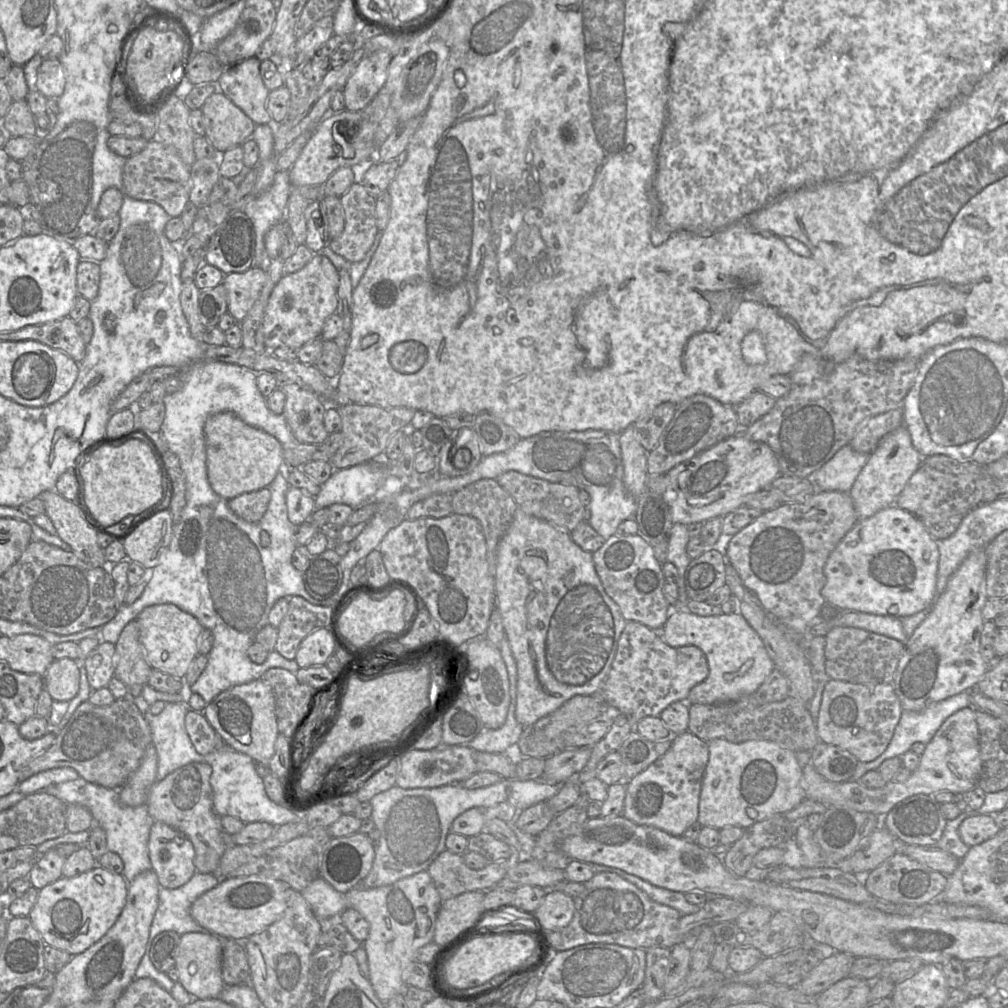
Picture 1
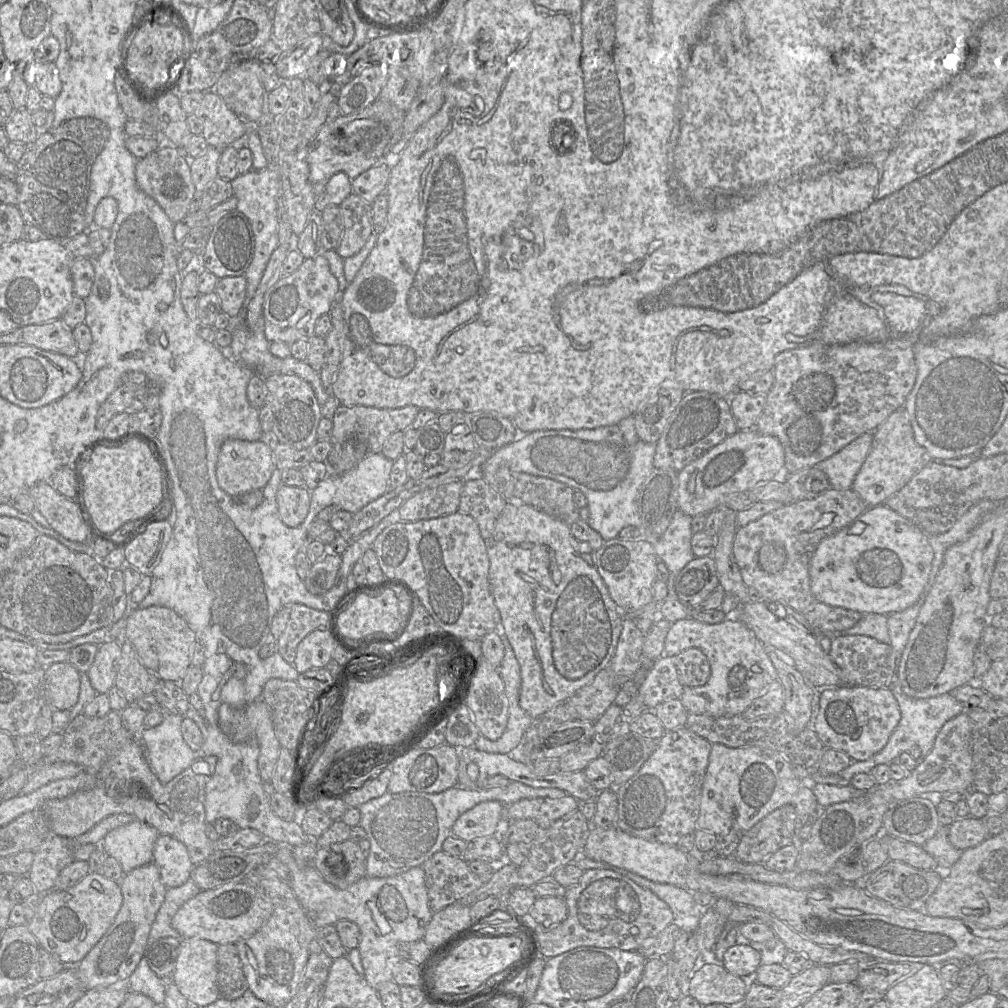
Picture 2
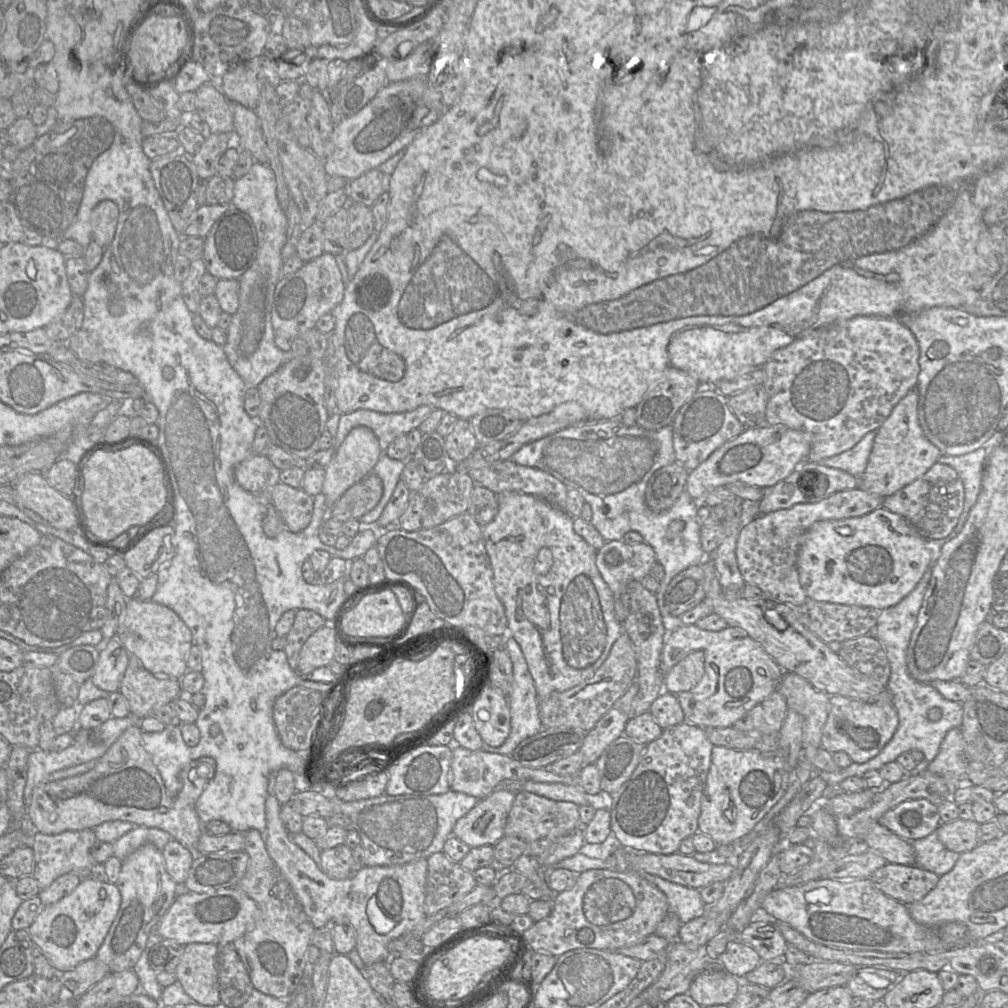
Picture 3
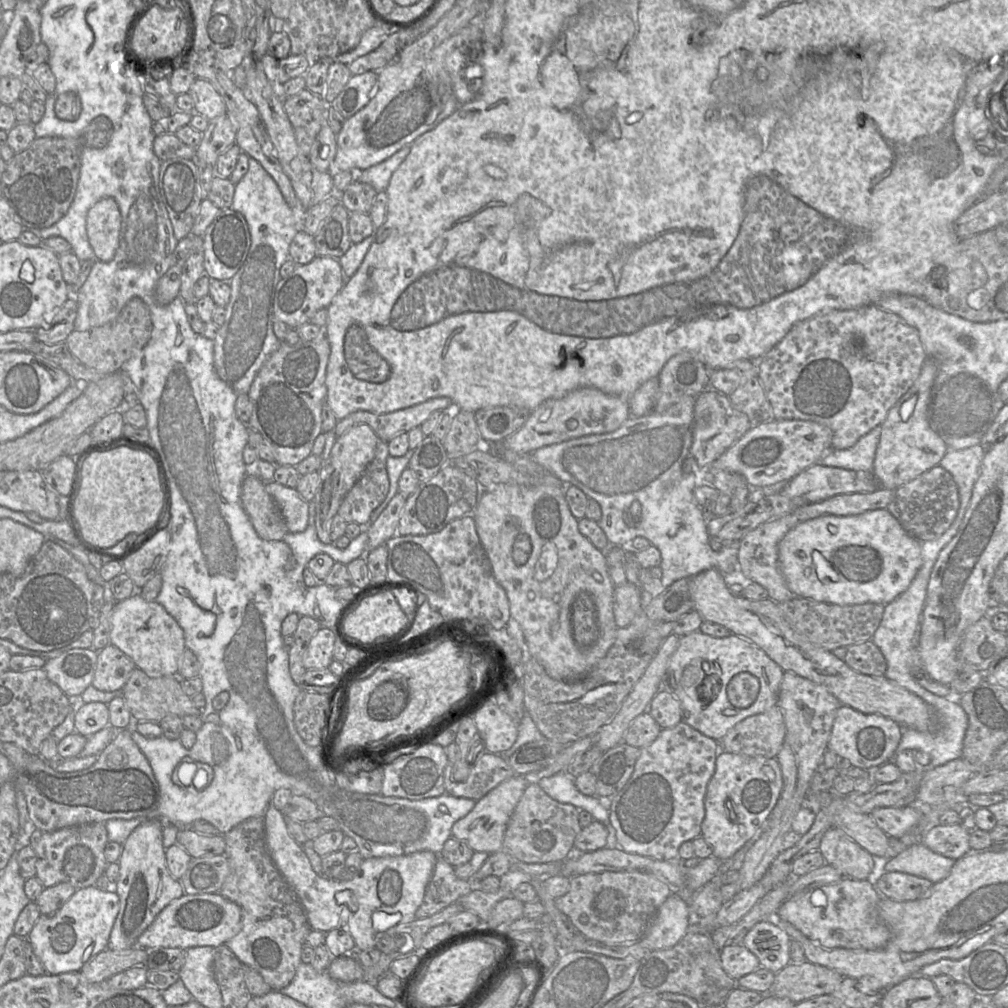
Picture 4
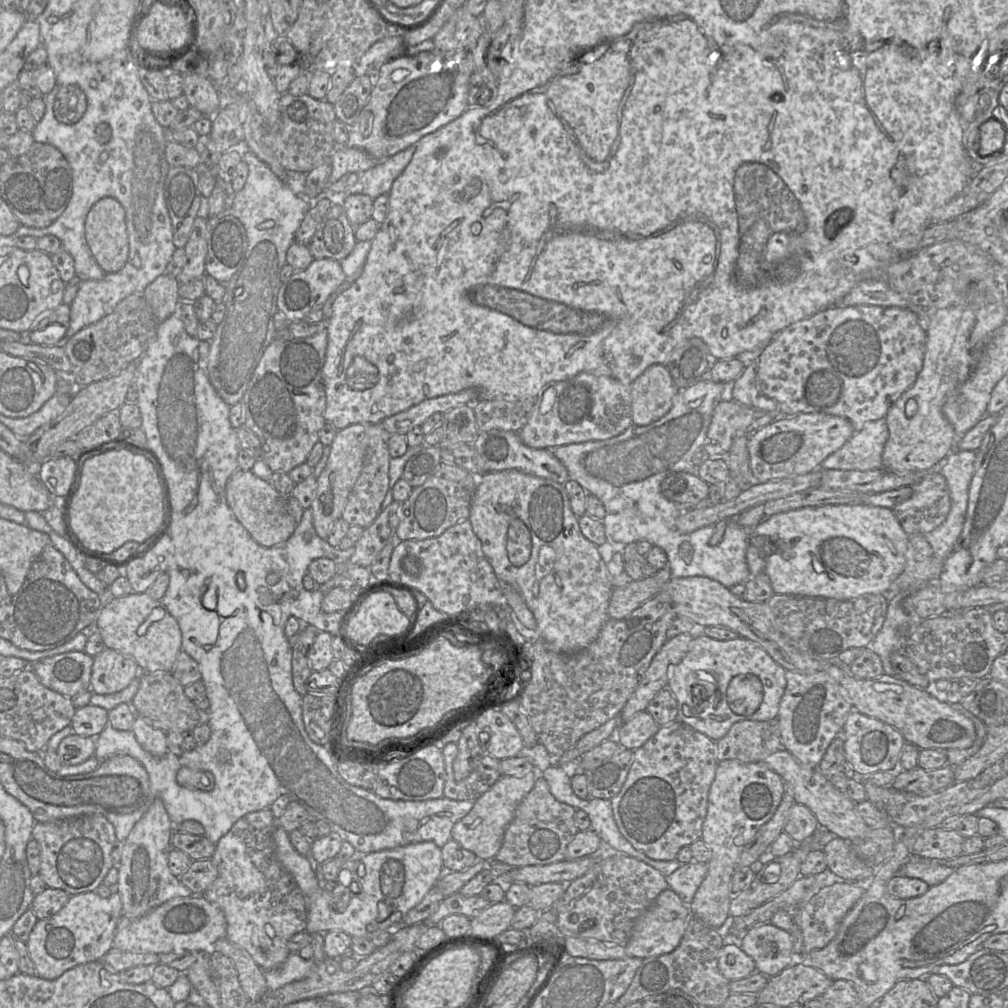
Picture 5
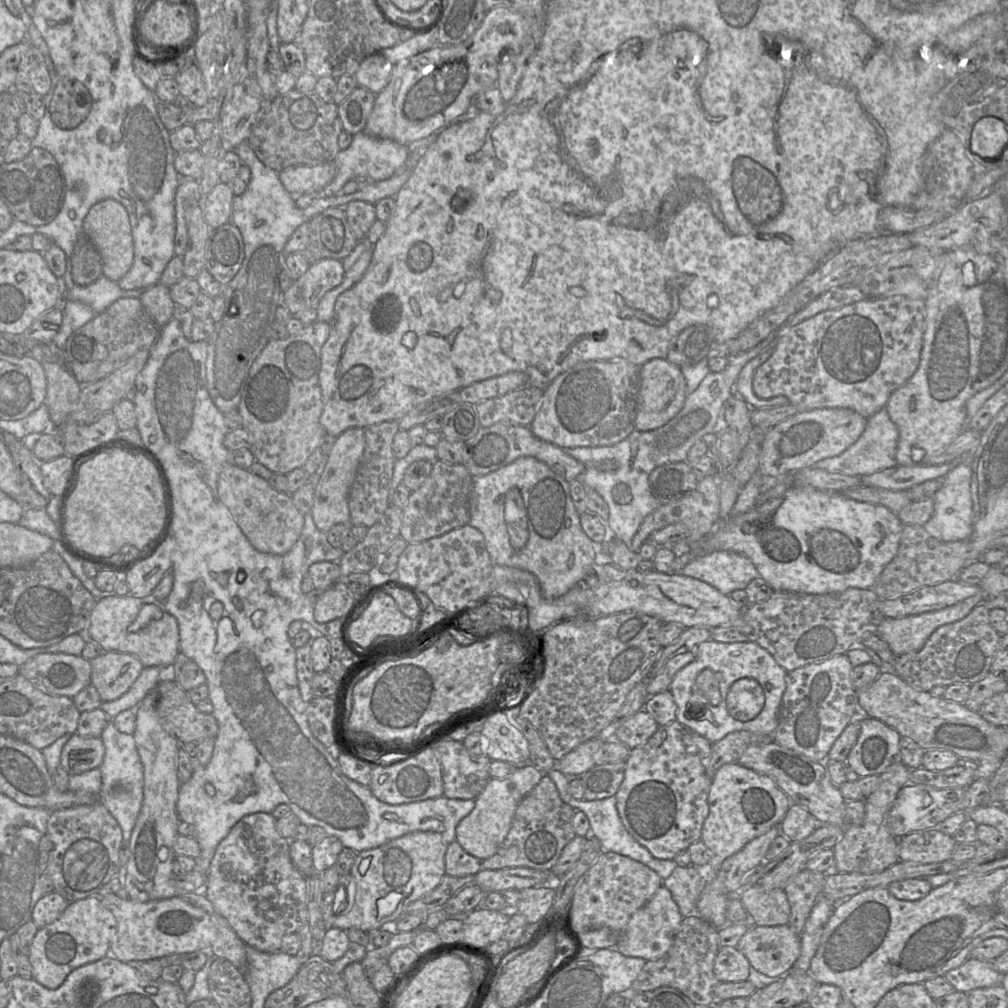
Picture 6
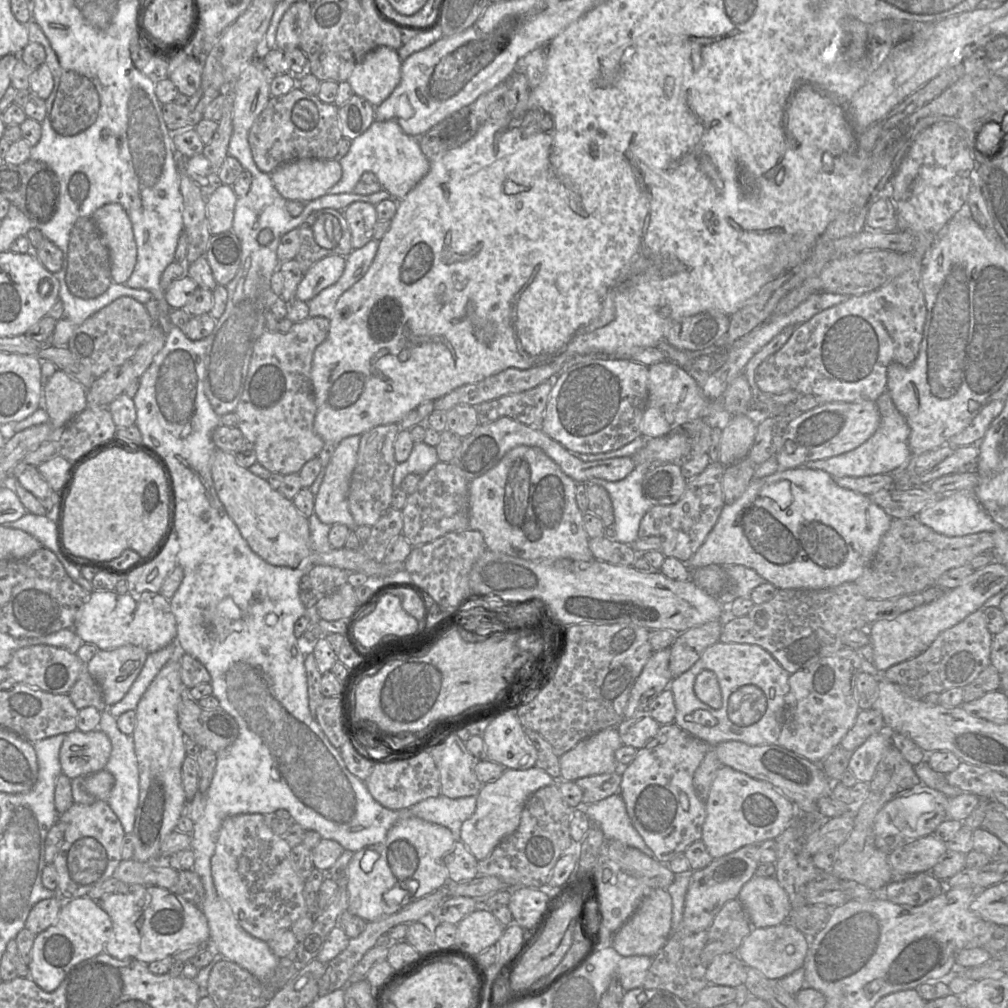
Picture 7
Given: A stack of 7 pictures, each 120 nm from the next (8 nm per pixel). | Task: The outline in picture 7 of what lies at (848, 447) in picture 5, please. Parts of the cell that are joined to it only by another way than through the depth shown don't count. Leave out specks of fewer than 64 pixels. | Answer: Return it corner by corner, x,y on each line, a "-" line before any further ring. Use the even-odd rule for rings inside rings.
887,390
876,400
876,405
880,414
880,424
867,441
844,454
809,461
802,467
823,470
833,478
844,476
863,477
898,472
912,456
908,445
910,428
905,417
895,407

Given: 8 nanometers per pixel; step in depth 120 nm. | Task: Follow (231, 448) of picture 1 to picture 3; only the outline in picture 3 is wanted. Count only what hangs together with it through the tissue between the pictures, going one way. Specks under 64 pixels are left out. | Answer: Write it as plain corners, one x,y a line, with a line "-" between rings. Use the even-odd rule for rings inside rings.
253,454
238,464
234,470
237,483
246,491
260,493
264,490
271,469
271,461
264,454

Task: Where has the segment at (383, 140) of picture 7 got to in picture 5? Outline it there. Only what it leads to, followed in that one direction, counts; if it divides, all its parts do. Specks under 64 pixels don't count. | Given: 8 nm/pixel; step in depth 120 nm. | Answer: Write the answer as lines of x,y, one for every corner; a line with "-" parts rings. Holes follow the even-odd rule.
338,146
332,153
332,171
329,184
338,181
348,173
363,173
378,163
379,160
362,149

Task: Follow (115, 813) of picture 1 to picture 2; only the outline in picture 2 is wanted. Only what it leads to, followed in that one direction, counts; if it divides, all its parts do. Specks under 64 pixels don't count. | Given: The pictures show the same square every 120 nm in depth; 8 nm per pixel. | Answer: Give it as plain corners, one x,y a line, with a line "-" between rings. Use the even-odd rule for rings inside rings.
134,820
108,832
101,846
108,856
120,863
126,874
153,862
153,849
159,835
153,826

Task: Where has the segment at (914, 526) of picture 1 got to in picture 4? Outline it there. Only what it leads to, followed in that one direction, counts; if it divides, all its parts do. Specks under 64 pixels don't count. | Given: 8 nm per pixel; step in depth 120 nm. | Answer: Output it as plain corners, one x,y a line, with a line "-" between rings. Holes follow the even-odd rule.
885,508
858,515
822,515
799,523
779,545
779,568
795,597
837,605
876,603
886,605
911,584
922,565
921,542
910,535

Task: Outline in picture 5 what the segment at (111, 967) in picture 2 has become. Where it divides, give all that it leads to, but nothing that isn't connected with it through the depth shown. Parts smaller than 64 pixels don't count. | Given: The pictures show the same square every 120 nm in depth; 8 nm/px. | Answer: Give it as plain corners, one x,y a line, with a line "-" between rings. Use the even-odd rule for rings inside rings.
153,799
125,840
121,860
117,866
117,891
122,900
123,916
139,918
175,897
193,895
169,869
168,856
172,849
171,838
174,831
175,825
170,820
162,800

